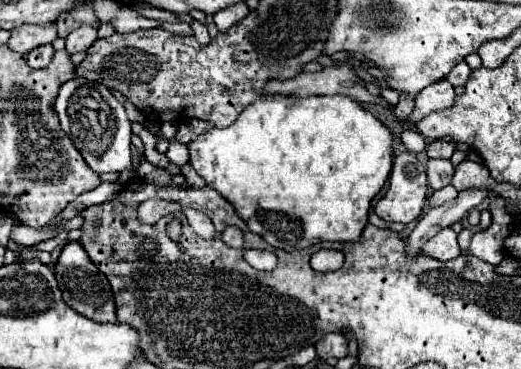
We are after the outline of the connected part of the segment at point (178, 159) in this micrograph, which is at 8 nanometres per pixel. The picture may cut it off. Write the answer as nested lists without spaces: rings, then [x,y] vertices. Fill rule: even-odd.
[[[170,139],[170,147],[166,151],[166,157],[178,165],[188,163],[188,147],[176,139]]]

